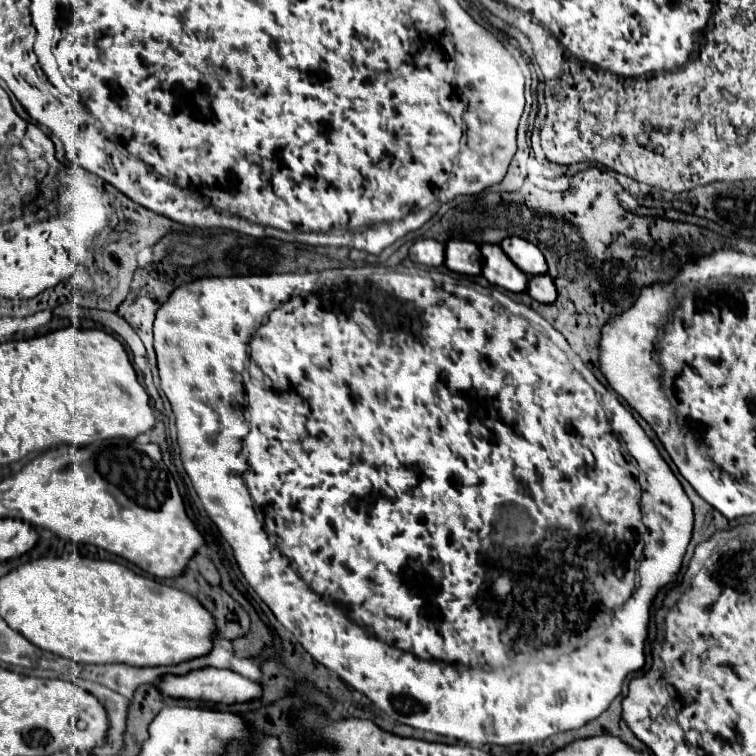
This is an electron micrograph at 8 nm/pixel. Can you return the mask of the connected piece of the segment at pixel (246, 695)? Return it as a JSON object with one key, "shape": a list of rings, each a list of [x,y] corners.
{"shape":[[[203,668],[203,670],[197,670],[197,672],[189,672],[185,676],[165,676],[157,686],[163,694],[173,696],[173,698],[211,700],[211,702],[223,702],[223,704],[249,702],[249,700],[261,698],[261,694],[263,694],[259,682],[243,678],[241,674],[237,674],[233,670],[217,670],[217,668]]]}

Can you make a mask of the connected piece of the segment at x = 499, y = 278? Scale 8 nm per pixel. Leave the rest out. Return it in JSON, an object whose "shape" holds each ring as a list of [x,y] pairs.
{"shape":[[[483,244],[481,254],[483,254],[483,276],[489,280],[489,284],[509,292],[527,290],[527,274],[523,274],[497,244]]]}

